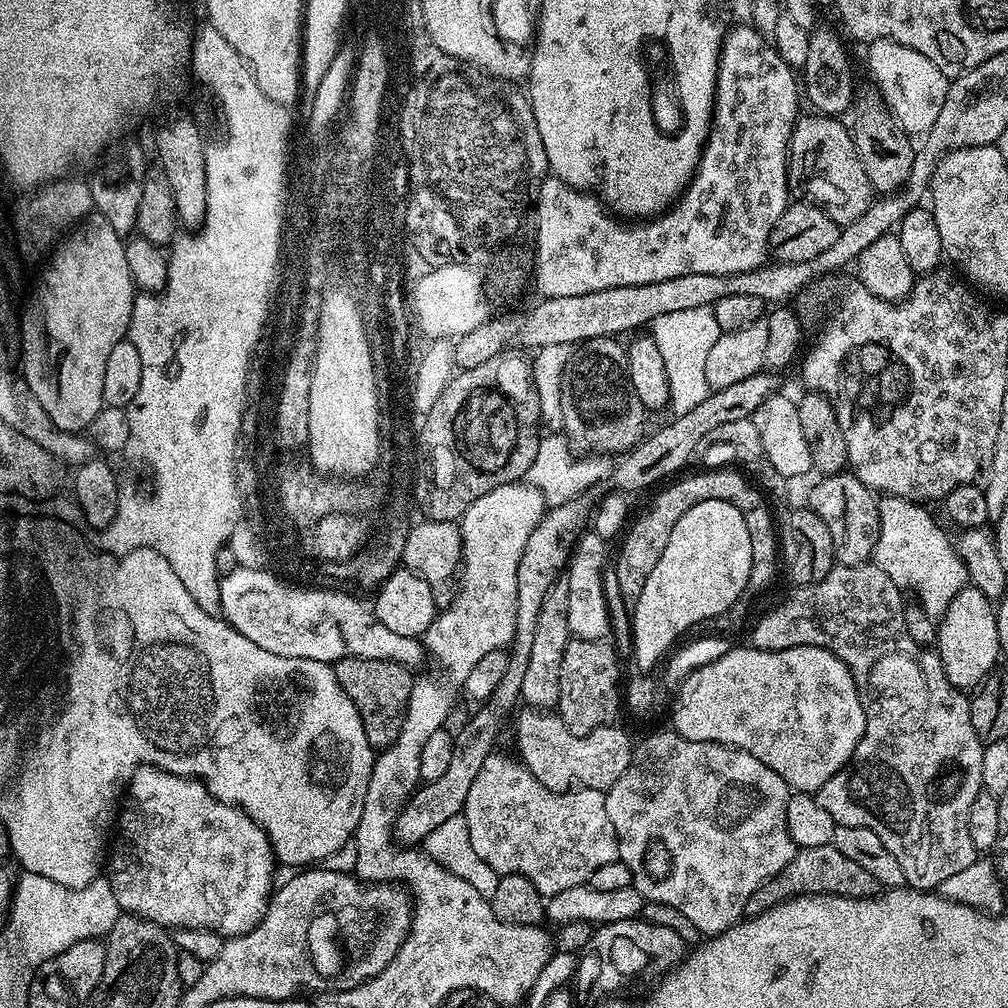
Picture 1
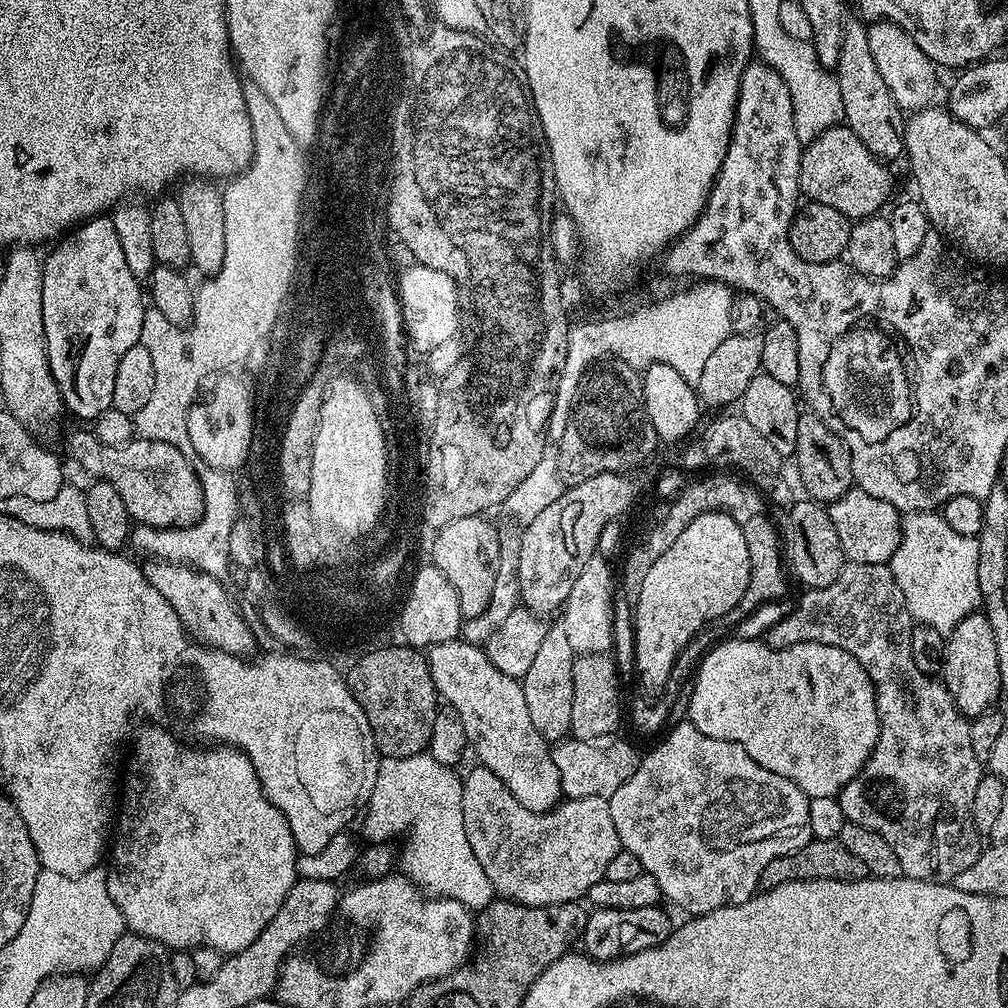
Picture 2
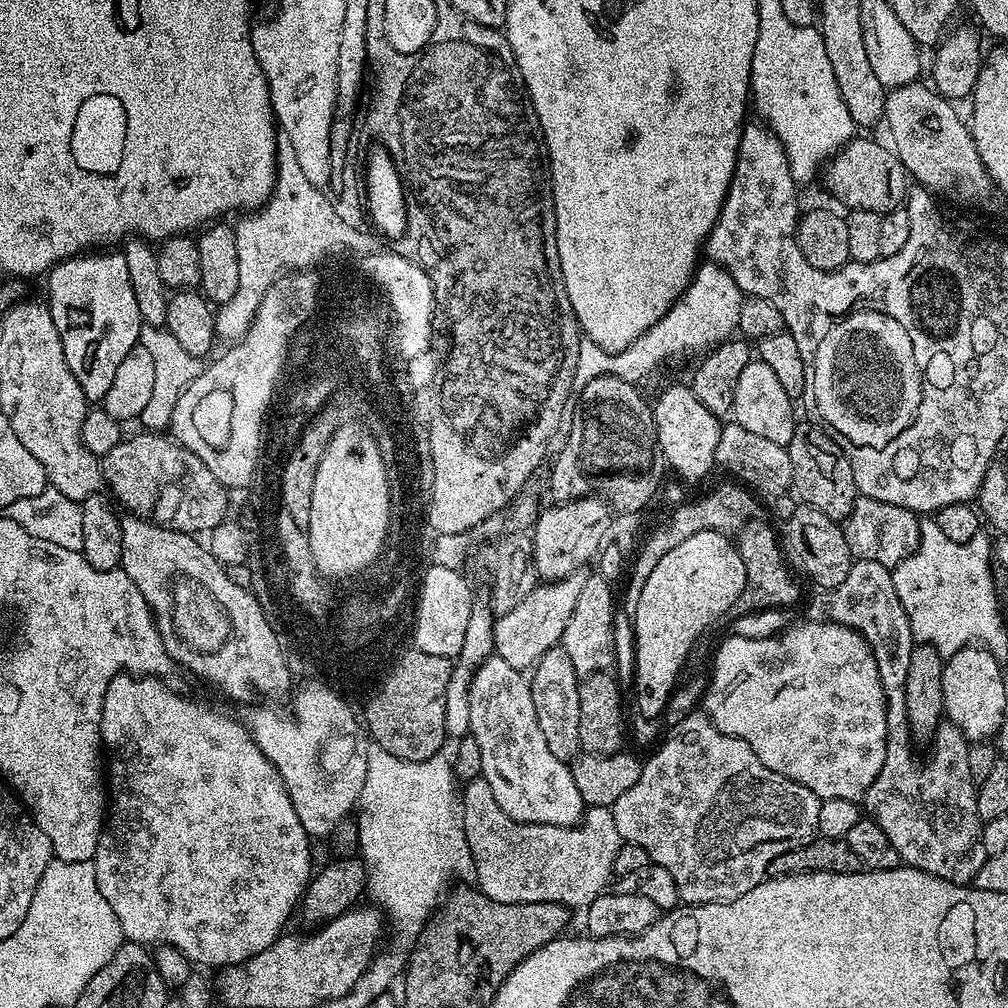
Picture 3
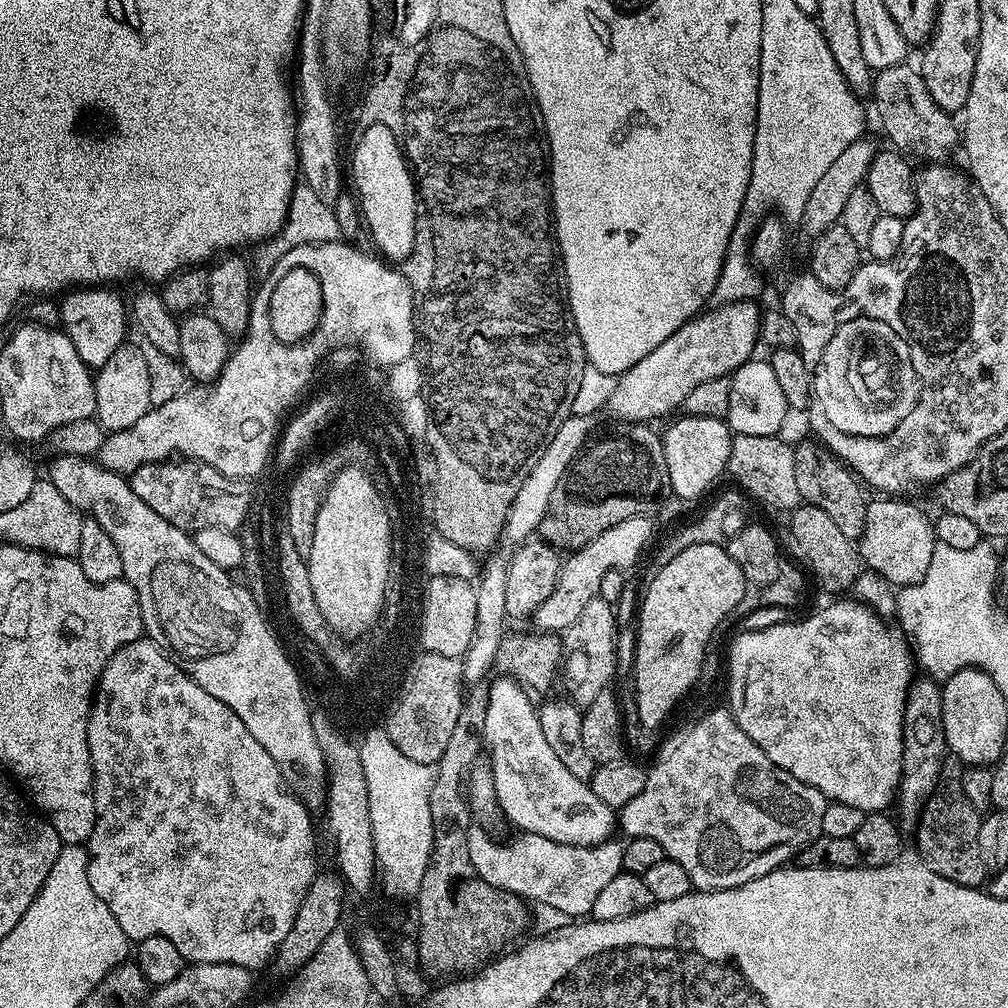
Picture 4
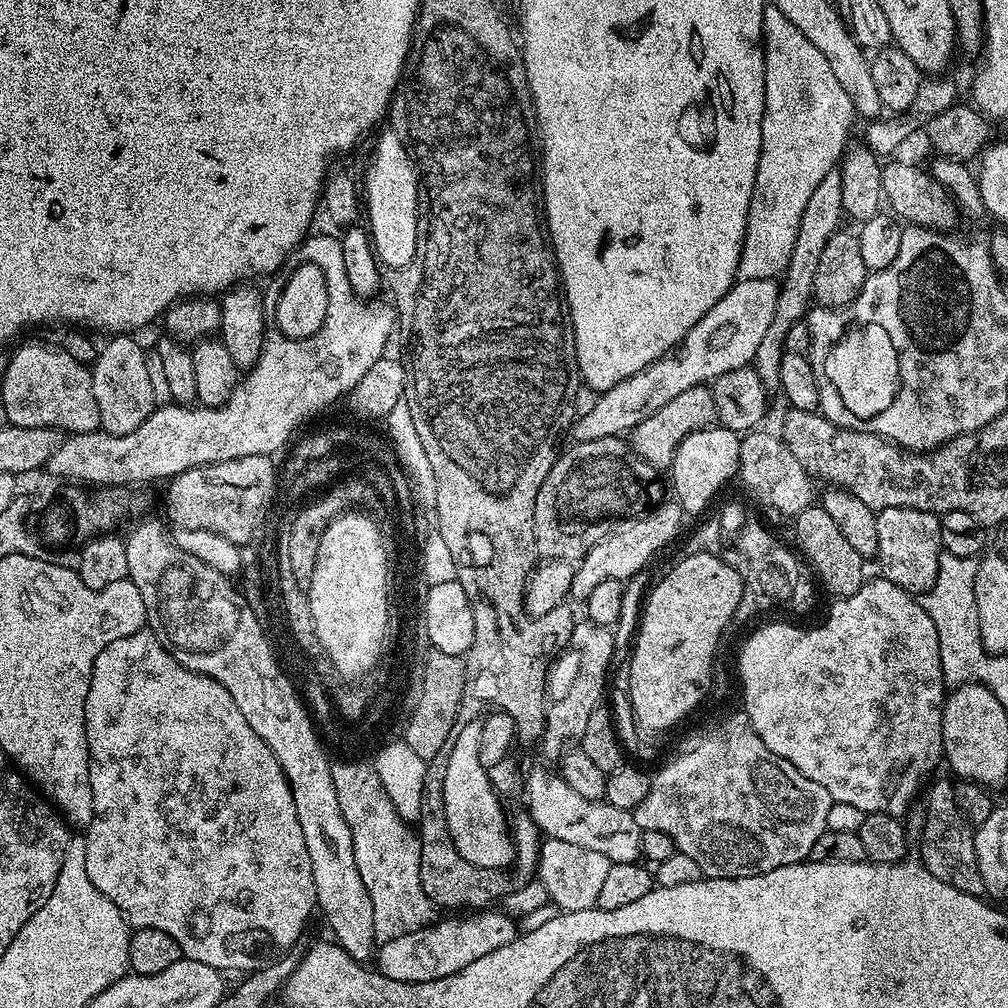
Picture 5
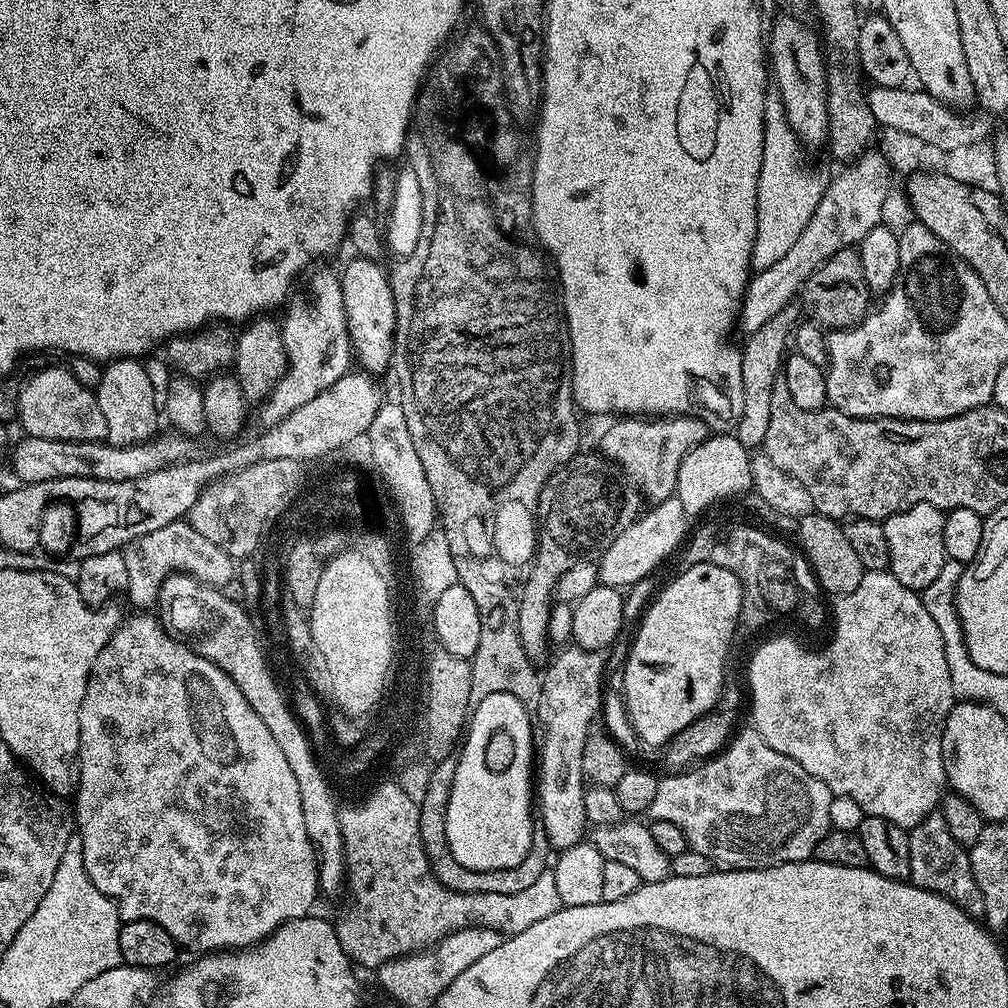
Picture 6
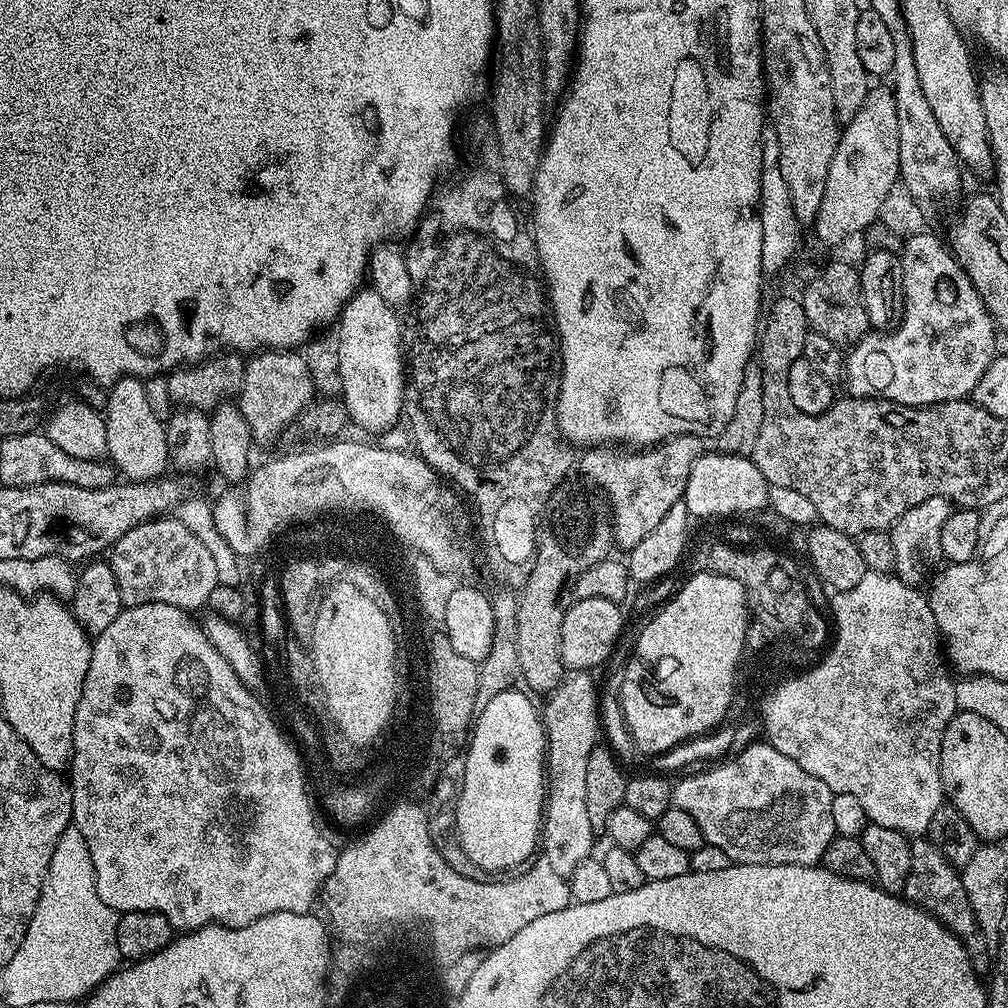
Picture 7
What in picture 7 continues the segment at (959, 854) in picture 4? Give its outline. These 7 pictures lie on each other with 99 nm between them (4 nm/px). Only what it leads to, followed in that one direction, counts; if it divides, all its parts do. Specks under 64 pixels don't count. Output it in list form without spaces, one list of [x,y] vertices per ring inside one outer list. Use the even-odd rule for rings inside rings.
[[[916,838],[911,841],[912,857],[910,858],[910,875],[906,878],[903,899],[925,908],[934,918],[938,918],[951,932],[964,943],[974,970],[984,974],[990,968],[990,946],[974,918],[970,898],[966,898],[966,886],[962,886],[961,869],[951,864],[927,838]]]

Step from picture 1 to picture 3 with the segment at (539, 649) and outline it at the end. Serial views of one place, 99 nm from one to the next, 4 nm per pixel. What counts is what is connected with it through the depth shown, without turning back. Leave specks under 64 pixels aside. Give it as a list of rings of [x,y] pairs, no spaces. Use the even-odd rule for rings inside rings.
[[[557,646],[546,654],[542,654],[542,658],[530,672],[534,714],[538,714],[538,727],[546,738],[546,746],[550,746],[550,754],[554,754],[554,758],[565,762],[575,760],[582,752],[578,738],[580,682],[581,677],[576,675],[574,666],[562,646]]]

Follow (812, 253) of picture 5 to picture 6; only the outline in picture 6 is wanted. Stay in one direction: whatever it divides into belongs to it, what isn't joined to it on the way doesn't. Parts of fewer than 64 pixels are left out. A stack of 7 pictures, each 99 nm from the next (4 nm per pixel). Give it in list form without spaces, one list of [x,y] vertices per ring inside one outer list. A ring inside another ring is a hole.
[[[796,302],[790,303],[782,310],[778,310],[778,314],[774,314],[774,318],[770,318],[770,322],[765,322],[758,330],[747,333],[748,341],[740,348],[744,406],[742,418],[737,422],[734,434],[738,438],[738,442],[742,442],[744,448],[756,450],[764,443],[766,430],[770,427],[770,401],[774,395],[774,384],[776,380],[781,379],[792,334],[801,320],[801,305]]]

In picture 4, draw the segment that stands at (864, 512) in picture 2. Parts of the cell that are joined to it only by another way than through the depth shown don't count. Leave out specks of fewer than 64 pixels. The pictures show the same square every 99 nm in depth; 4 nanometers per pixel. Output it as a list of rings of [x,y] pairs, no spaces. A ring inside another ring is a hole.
[[[874,498],[868,500],[866,526],[858,541],[858,551],[863,567],[877,572],[893,586],[917,584],[930,570],[930,558],[938,543],[933,517],[927,516],[908,498]]]

